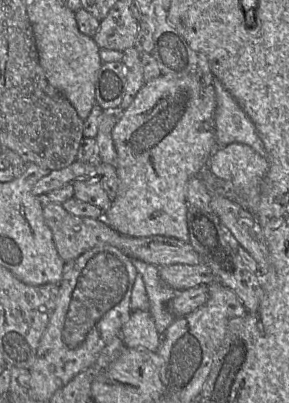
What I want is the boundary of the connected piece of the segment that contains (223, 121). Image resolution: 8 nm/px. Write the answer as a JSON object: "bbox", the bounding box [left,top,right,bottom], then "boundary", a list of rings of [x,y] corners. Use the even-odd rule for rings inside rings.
{"bbox":[212,74,266,158],"boundary":[[[212,74],[212,80],[217,103],[215,134],[218,147],[231,143],[242,143],[249,145],[266,158],[264,144],[251,119],[214,74]]]}

